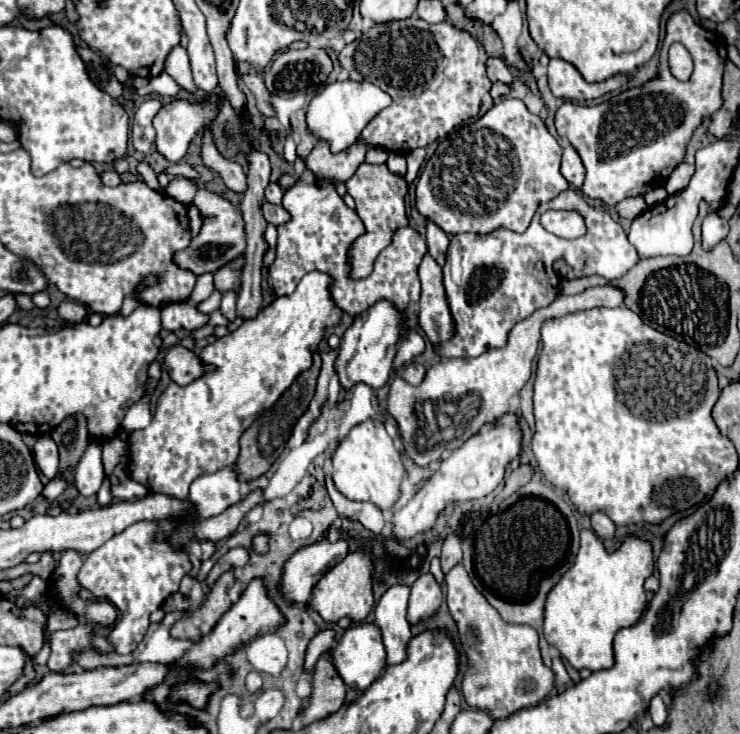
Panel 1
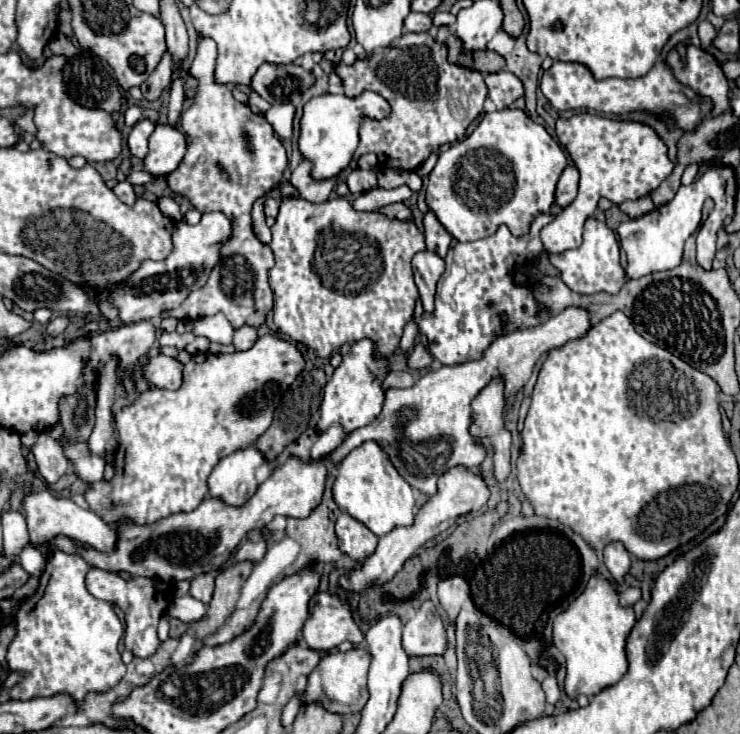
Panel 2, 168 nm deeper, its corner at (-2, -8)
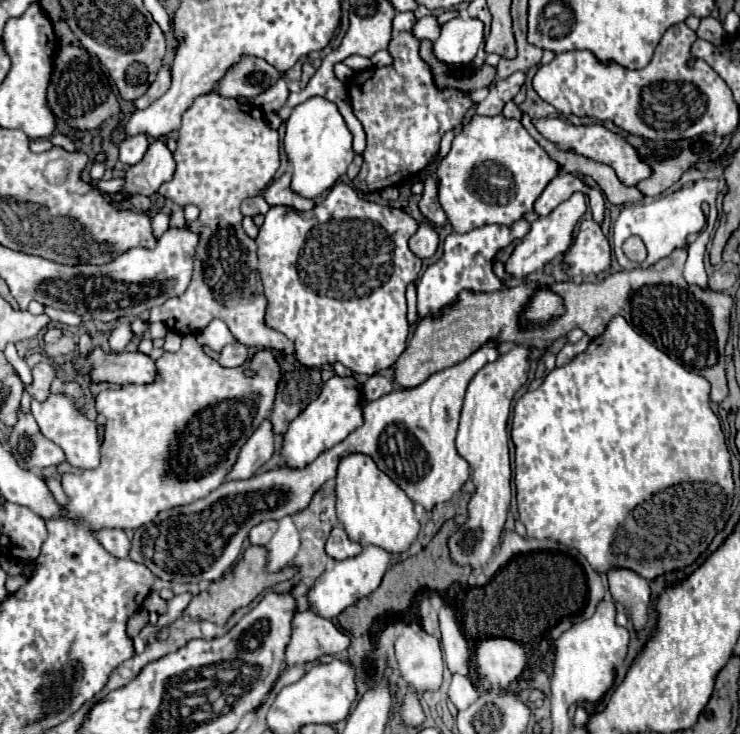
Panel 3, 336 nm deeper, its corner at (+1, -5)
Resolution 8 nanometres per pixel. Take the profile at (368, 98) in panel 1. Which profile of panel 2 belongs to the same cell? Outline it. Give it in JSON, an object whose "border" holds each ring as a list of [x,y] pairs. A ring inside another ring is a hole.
{"border":[[[363,91],[357,97],[333,95],[325,93],[313,97],[305,109],[301,119],[301,135],[299,135],[299,151],[305,159],[313,163],[313,177],[327,179],[339,175],[351,161],[357,145],[359,145],[359,127],[365,117],[385,119],[391,113],[391,105],[373,91]]]}

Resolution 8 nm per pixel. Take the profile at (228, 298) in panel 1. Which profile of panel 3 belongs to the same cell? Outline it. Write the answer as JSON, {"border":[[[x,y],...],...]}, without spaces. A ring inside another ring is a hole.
{"border":[[[212,320],[202,332],[196,334],[196,340],[204,346],[210,346],[216,352],[220,352],[226,344],[236,342],[236,338],[232,336],[232,332],[228,330],[228,326],[222,320]]]}

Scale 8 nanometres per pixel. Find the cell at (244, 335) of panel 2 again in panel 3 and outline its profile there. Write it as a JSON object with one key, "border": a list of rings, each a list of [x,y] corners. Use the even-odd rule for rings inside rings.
{"border":[[[234,342],[222,348],[218,364],[224,368],[234,368],[234,366],[242,366],[246,360],[248,360],[248,348],[240,342]]]}

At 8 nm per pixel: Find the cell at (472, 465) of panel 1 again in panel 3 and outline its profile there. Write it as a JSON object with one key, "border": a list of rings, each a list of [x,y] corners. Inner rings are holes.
{"border":[[[366,546],[358,556],[342,560],[342,562],[336,562],[334,568],[324,570],[316,578],[314,586],[308,590],[308,606],[310,606],[310,610],[316,612],[318,616],[334,620],[342,610],[346,610],[348,606],[352,606],[354,602],[358,602],[360,598],[368,596],[370,592],[374,592],[380,586],[382,576],[386,574],[390,562],[392,562],[392,554],[388,554],[386,550],[376,548],[376,546]]]}

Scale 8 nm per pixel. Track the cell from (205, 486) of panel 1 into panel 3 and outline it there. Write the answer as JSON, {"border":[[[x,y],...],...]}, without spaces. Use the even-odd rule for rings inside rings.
{"border":[[[266,418],[262,420],[260,428],[256,428],[256,432],[242,446],[236,464],[228,474],[228,480],[242,480],[254,476],[254,472],[266,460],[270,460],[272,454],[274,454],[274,432],[272,432],[272,422]]]}

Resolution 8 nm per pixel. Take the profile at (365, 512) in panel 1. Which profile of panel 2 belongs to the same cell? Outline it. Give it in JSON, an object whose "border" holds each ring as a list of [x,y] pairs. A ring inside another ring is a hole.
{"border":[[[341,511],[335,531],[341,537],[341,551],[347,553],[355,561],[361,561],[367,555],[371,555],[379,541],[377,535],[371,535],[371,531],[367,531],[363,523],[347,515],[347,511]]]}

